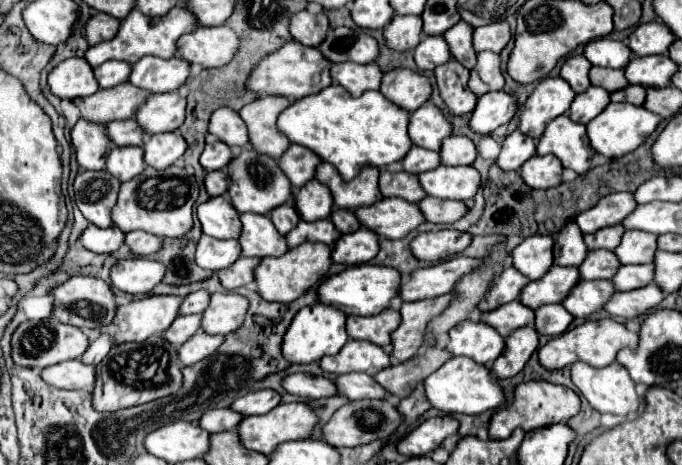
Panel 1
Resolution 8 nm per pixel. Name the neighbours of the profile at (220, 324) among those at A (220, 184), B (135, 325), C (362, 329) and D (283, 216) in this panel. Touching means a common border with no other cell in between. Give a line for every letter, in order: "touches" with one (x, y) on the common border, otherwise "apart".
A: apart
B: apart
C: apart
D: apart

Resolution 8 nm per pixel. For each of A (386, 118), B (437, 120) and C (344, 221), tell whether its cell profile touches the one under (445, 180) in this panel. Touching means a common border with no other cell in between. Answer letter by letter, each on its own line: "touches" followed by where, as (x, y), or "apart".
A: apart
B: apart
C: apart

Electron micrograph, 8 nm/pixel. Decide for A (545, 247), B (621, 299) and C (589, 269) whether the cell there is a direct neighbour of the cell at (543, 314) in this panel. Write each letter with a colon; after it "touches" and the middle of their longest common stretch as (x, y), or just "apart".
A: apart
B: apart
C: apart

